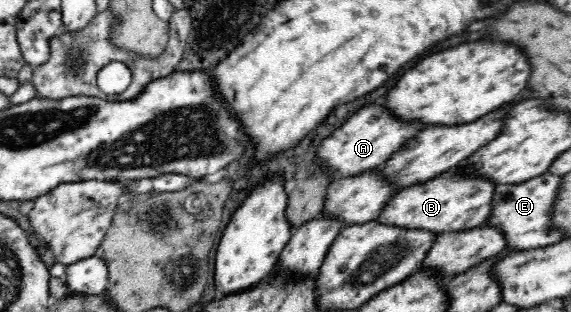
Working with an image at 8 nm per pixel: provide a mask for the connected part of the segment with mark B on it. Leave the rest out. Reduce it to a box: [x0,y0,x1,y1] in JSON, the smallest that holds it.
[378,162,496,234]

